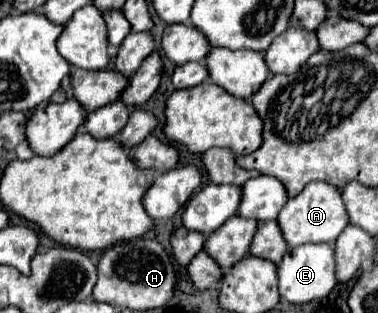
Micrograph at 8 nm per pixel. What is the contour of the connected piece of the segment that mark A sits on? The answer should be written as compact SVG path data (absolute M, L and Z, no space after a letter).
M309 183L297 197L289 199L277 217L283 237L289 247L297 247L303 243L333 243L339 233L349 225L349 215L341 197L341 191L329 183Z

